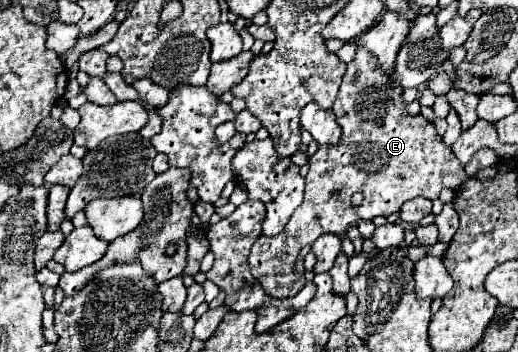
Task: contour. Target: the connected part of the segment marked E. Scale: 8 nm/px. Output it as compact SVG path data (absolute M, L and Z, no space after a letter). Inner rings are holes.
M358 46L356 58L348 64L332 110L338 118L338 126L342 128L340 142L334 146L320 146L318 152L310 156L310 172L306 176L304 202L300 204L296 214L292 214L284 232L270 238L260 236L254 242L250 258L248 258L252 276L262 284L266 294L274 298L292 298L302 290L306 280L302 274L296 272L296 258L300 250L304 246L310 246L322 234L346 236L348 228L356 226L352 224L352 212L356 220L374 220L376 216L390 216L398 212L402 204L408 200L414 200L418 196L436 200L442 188L456 190L468 178L464 172L464 166L456 162L454 152L448 146L444 146L442 136L438 136L434 124L422 118L420 114L410 116L406 112L406 102L402 100L400 82L396 82L390 74L380 74L380 64L376 62L376 56L368 54L364 46ZM354 192L362 192L364 200L360 206L352 208L350 198Z

